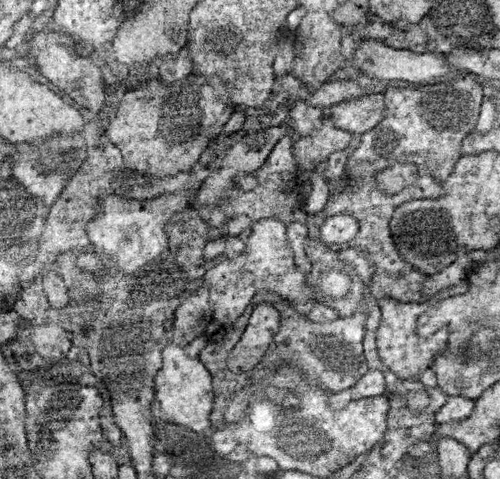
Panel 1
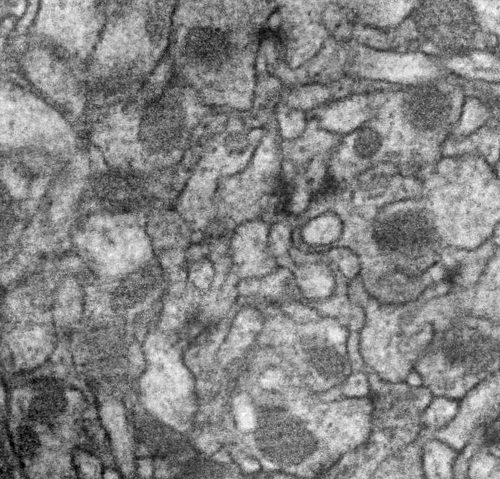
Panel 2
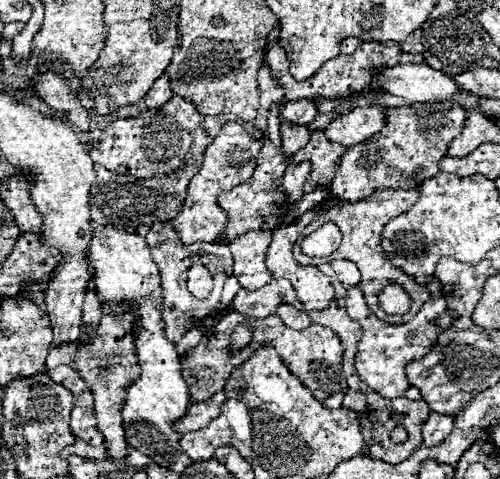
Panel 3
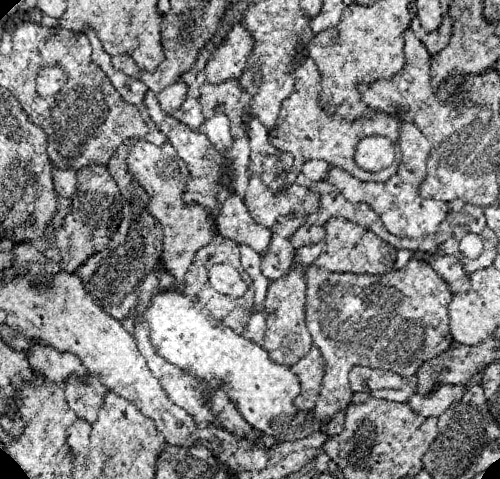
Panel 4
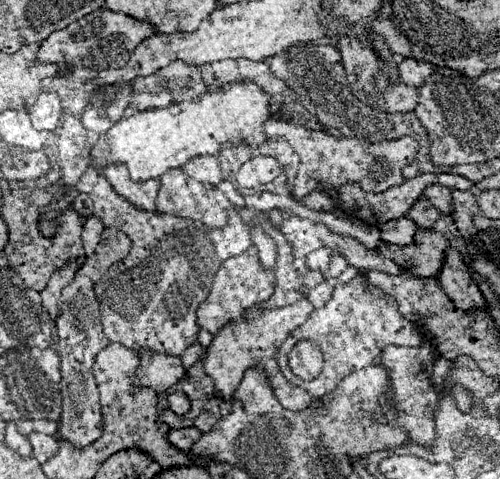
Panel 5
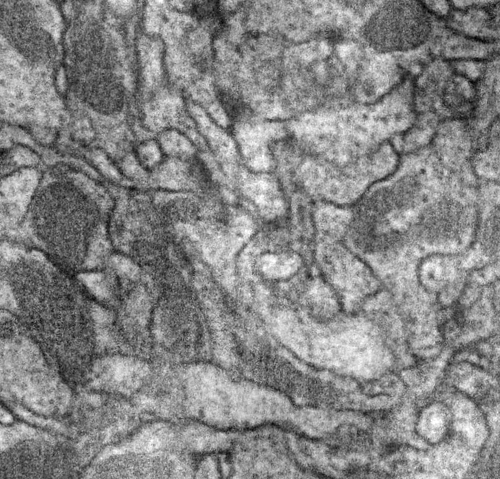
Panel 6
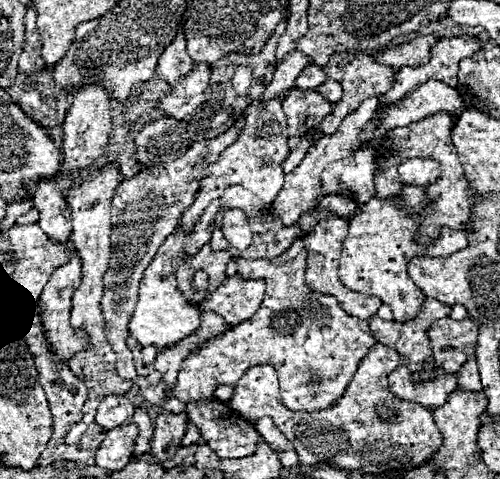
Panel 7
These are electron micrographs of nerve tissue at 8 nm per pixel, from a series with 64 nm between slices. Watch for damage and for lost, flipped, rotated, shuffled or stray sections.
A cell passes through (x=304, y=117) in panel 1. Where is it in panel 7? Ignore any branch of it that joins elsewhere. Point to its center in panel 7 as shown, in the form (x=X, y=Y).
(x=311, y=78)

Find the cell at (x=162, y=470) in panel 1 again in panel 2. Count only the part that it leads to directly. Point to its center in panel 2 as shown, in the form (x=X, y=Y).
(x=145, y=466)

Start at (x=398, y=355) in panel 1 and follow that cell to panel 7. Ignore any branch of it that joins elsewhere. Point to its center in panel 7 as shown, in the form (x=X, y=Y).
(x=382, y=241)

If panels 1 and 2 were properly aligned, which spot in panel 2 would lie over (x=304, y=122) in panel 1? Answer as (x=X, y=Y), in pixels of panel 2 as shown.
(x=286, y=124)

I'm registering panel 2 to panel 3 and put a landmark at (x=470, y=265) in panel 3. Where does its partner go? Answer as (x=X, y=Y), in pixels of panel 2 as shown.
(x=470, y=250)

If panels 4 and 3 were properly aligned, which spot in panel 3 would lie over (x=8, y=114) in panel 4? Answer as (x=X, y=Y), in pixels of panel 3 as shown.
(x=164, y=12)

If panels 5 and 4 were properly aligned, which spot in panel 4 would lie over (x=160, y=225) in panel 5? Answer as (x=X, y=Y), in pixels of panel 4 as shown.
(x=322, y=343)

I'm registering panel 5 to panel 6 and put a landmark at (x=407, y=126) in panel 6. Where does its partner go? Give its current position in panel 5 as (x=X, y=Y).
(x=208, y=358)

